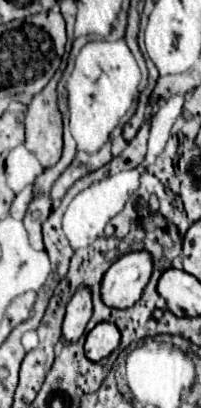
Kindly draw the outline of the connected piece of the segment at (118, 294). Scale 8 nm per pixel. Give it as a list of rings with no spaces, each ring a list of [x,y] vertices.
[[[132,251],[120,257],[102,279],[102,301],[116,309],[134,305],[150,281],[152,269],[154,259],[148,251]]]

